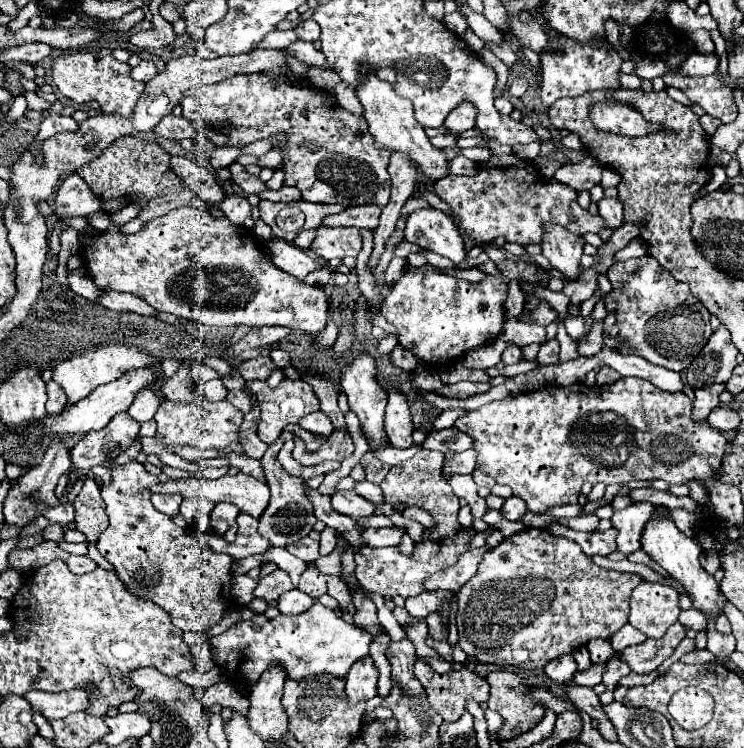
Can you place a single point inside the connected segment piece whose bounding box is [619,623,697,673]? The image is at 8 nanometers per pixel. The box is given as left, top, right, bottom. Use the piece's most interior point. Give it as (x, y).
(642, 658)

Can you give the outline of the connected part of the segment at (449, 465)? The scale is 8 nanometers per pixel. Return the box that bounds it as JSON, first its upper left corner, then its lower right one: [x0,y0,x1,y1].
[443,449,475,479]

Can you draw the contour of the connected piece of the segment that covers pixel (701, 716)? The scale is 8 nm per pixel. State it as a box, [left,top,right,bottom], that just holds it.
[668,686,713,730]

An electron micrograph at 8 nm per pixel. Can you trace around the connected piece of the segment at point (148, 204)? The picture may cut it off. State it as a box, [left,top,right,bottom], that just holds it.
[79,137,197,223]

